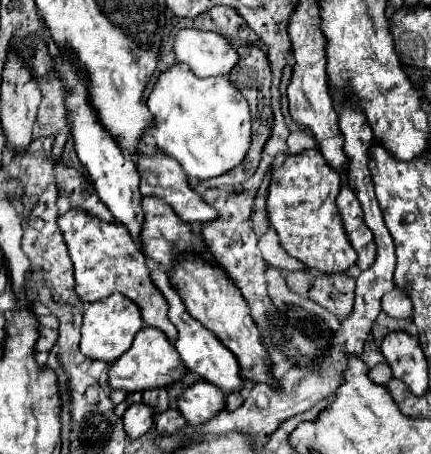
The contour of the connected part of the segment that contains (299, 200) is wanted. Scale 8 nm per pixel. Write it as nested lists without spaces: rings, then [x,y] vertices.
[[[312,147],[296,155],[286,155],[286,159],[272,169],[266,199],[270,227],[276,229],[284,251],[308,269],[320,269],[320,273],[326,275],[340,273],[358,259],[336,209],[338,193],[340,175],[328,167],[320,149]]]

